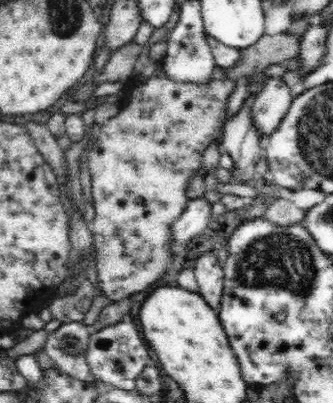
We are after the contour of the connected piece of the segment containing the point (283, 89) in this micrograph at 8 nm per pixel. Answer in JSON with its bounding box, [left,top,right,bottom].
[251,78,292,137]

